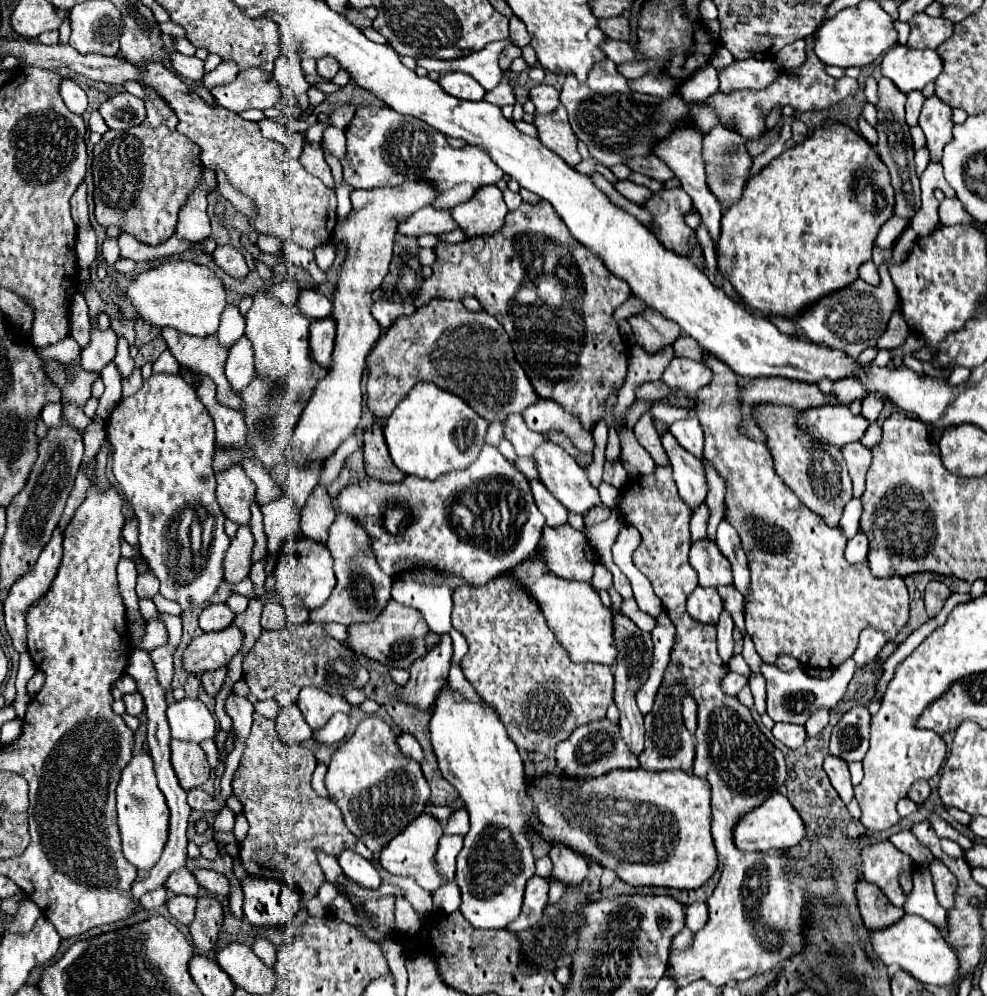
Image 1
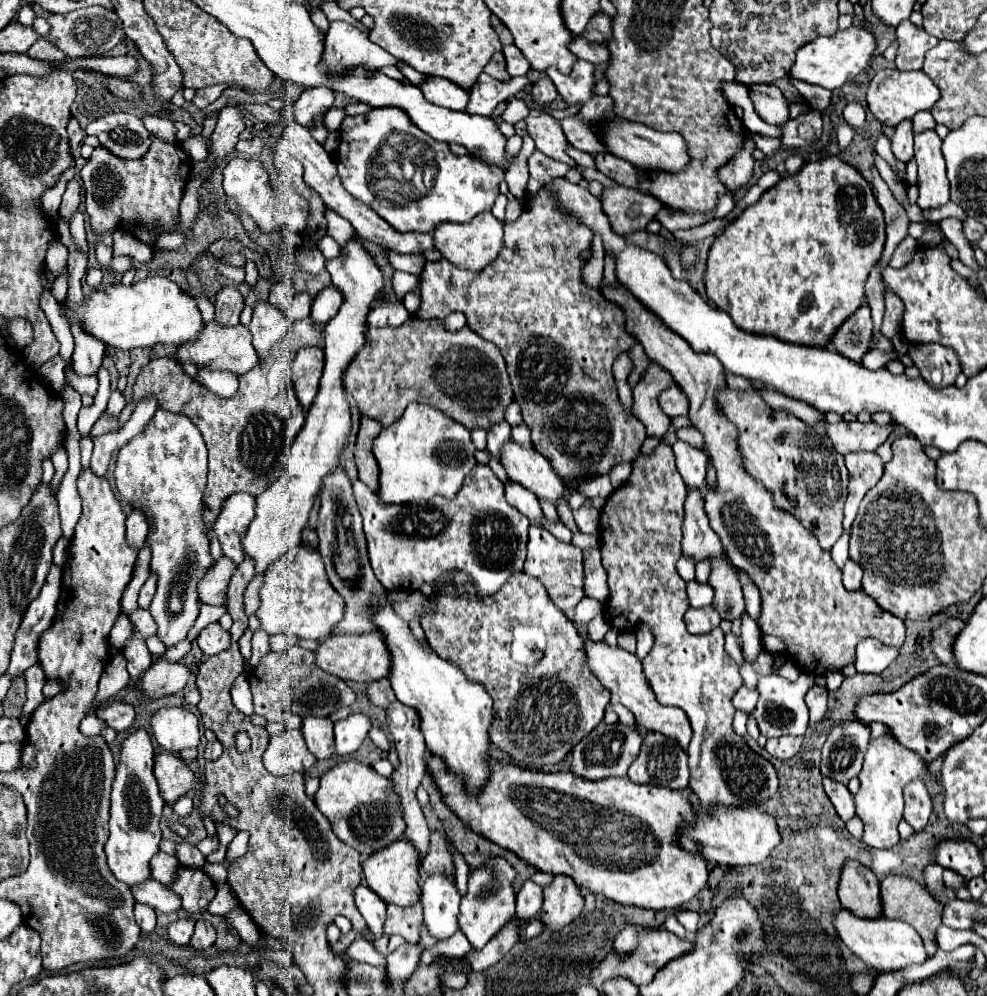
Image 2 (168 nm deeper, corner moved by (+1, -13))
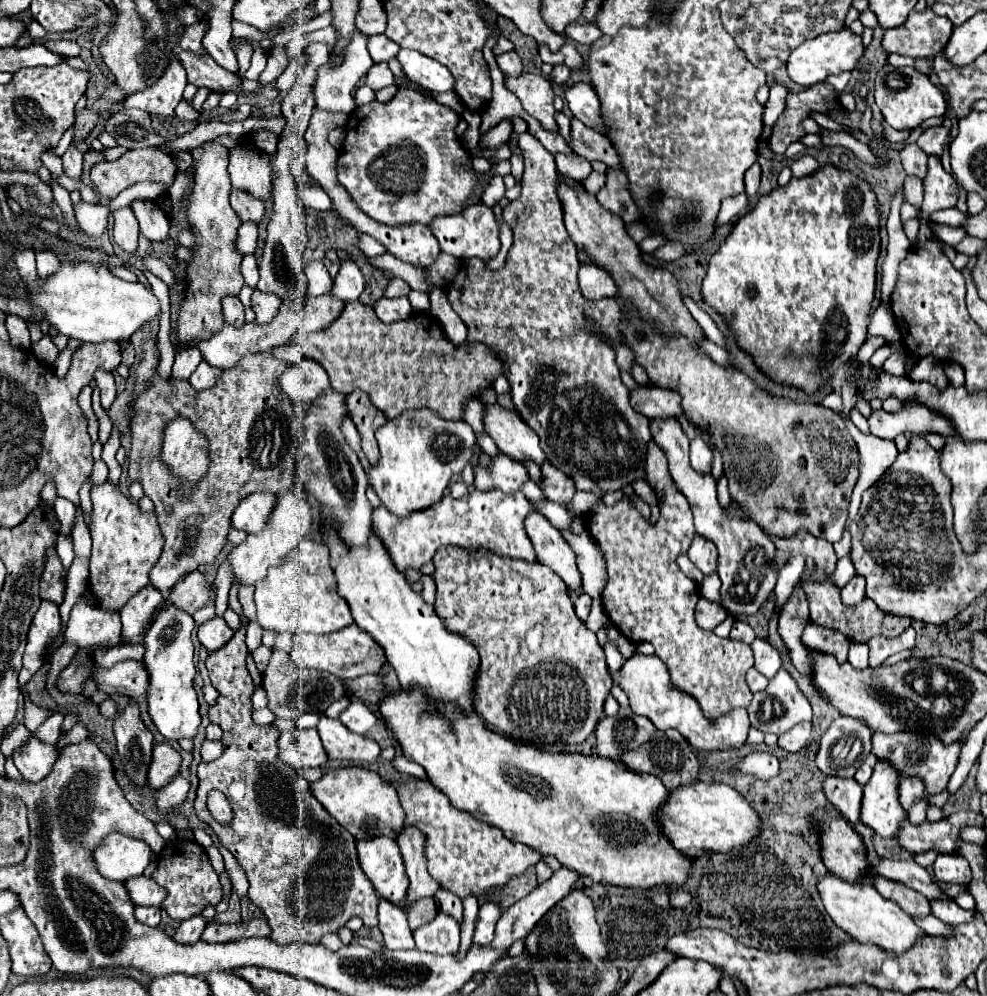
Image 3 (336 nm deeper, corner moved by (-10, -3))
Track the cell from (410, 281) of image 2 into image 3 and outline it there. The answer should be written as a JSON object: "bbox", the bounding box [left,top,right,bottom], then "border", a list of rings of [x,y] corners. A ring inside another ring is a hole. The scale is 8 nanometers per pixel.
{"bbox":[384,278,410,298],"border":[[[394,278],[394,280],[386,286],[384,296],[386,296],[386,298],[398,298],[398,296],[408,296],[408,292],[410,292],[410,286],[408,286],[402,278]]]}

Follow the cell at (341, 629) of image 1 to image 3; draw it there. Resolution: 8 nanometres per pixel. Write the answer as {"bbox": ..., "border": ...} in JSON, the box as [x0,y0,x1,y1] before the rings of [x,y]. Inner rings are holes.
{"bbox":[254,540,354,634],"border":[[[300,540],[296,548],[278,564],[270,566],[268,574],[254,592],[256,604],[256,622],[264,630],[276,634],[282,632],[312,632],[312,634],[330,634],[354,624],[352,614],[344,600],[336,592],[334,572],[330,568],[328,548],[322,542]]]}

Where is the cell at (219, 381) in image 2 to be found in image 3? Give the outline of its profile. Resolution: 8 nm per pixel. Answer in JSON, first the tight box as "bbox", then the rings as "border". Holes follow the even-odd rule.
{"bbox":[188,360,220,390],"border":[[[202,360],[188,380],[190,380],[192,388],[206,390],[206,388],[212,388],[212,384],[216,384],[216,376],[220,376],[220,368],[214,368]]]}

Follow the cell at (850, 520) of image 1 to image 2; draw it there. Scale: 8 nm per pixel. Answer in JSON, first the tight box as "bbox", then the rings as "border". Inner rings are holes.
{"bbox":[831,530,851,568],"border":[[[843,530],[841,538],[831,548],[831,556],[839,568],[843,568],[843,564],[849,560],[849,538],[851,538],[851,532]]]}

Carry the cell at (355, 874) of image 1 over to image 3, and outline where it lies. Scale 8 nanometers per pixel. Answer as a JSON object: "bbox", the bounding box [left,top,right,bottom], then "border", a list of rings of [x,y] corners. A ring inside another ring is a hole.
{"bbox":[378,900,414,950],"border":[[[380,900],[378,906],[378,928],[384,936],[384,944],[388,950],[412,950],[414,938],[408,928],[406,914],[396,906]]]}

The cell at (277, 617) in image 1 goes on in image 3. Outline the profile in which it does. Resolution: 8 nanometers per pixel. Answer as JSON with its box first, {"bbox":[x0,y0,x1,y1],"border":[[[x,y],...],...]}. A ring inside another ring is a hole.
{"bbox":[252,646,272,672],"border":[[[260,646],[256,652],[252,652],[252,658],[254,658],[256,668],[258,668],[260,672],[264,672],[264,670],[266,670],[268,660],[270,660],[270,654],[272,654],[272,650],[270,650],[270,648],[266,648],[266,646]]]}

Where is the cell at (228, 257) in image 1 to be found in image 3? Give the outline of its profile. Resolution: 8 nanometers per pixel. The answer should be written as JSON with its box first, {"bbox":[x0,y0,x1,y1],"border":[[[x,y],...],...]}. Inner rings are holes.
{"bbox":[222,296,244,326],"border":[[[226,296],[222,300],[222,314],[224,314],[226,324],[232,324],[232,326],[242,326],[244,324],[244,306],[238,298]]]}

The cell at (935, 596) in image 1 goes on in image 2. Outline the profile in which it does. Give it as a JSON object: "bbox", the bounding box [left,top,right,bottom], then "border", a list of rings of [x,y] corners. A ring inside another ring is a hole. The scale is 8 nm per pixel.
{"bbox":[931,616,963,664],"border":[[[951,616],[943,624],[939,624],[939,628],[933,630],[931,650],[939,658],[941,664],[953,662],[953,654],[949,652],[949,646],[953,644],[953,638],[955,638],[957,630],[961,630],[961,626],[963,626],[963,620],[957,618],[957,616]]]}

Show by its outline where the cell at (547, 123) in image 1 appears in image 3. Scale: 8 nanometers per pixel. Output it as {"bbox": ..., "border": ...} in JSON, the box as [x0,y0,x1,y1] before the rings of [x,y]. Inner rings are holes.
{"bbox":[504,74,558,132],"border":[[[522,74],[516,78],[504,78],[504,86],[518,96],[522,108],[534,116],[546,130],[558,132],[554,120],[554,90],[552,82],[540,74]]]}

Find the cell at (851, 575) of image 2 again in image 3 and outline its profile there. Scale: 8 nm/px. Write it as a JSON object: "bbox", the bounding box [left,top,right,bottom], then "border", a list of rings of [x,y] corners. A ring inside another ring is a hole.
{"bbox":[840,576,864,606],"border":[[[854,576],[840,592],[844,606],[856,606],[860,600],[864,600],[864,578]]]}

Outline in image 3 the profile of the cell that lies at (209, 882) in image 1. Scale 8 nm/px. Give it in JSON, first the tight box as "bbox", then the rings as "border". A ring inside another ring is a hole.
{"bbox":[152,838,224,922],"border":[[[176,838],[172,842],[166,842],[164,850],[160,852],[158,868],[154,870],[152,880],[156,880],[166,890],[166,898],[160,908],[166,910],[166,914],[172,920],[178,920],[178,922],[192,918],[192,916],[200,916],[200,912],[206,906],[216,906],[224,896],[222,884],[210,864],[206,850],[192,840],[186,842],[184,838]]]}

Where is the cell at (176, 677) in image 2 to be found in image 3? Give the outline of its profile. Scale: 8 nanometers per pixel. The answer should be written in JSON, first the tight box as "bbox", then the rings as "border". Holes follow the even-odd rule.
{"bbox":[94,660,152,728],"border":[[[124,660],[114,664],[112,668],[98,668],[94,672],[94,682],[98,692],[104,692],[104,694],[118,692],[118,694],[132,696],[140,704],[142,722],[146,724],[146,728],[152,726],[152,720],[146,714],[146,708],[142,702],[148,690],[148,672],[144,672],[144,664],[134,660]]]}

